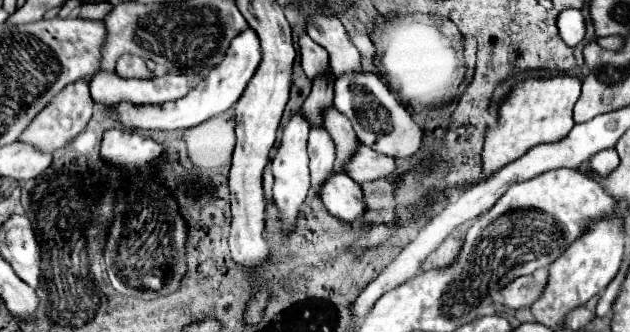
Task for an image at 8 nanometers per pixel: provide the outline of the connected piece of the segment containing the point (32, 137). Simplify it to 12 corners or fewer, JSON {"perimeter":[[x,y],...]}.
{"perimeter":[[87,82],[67,84],[21,134],[55,152],[93,114]]}

